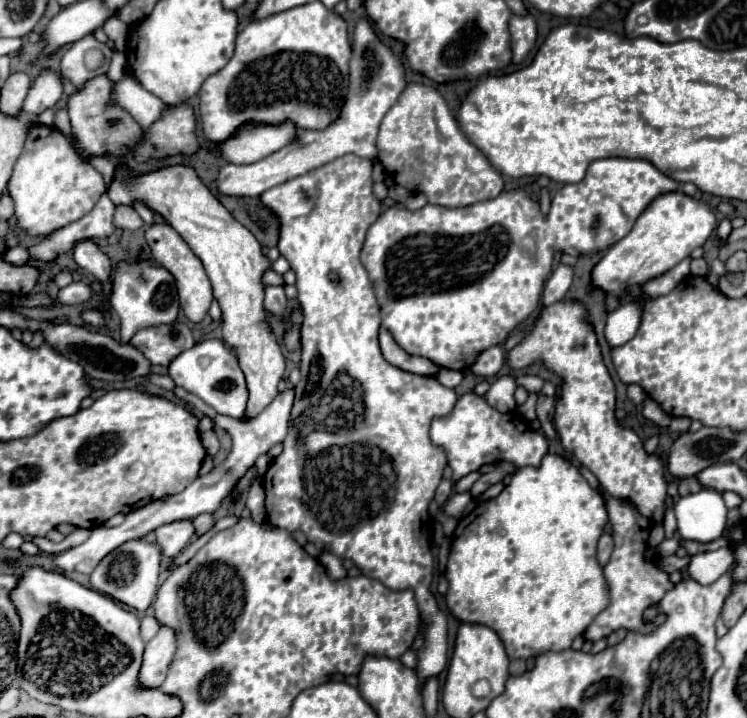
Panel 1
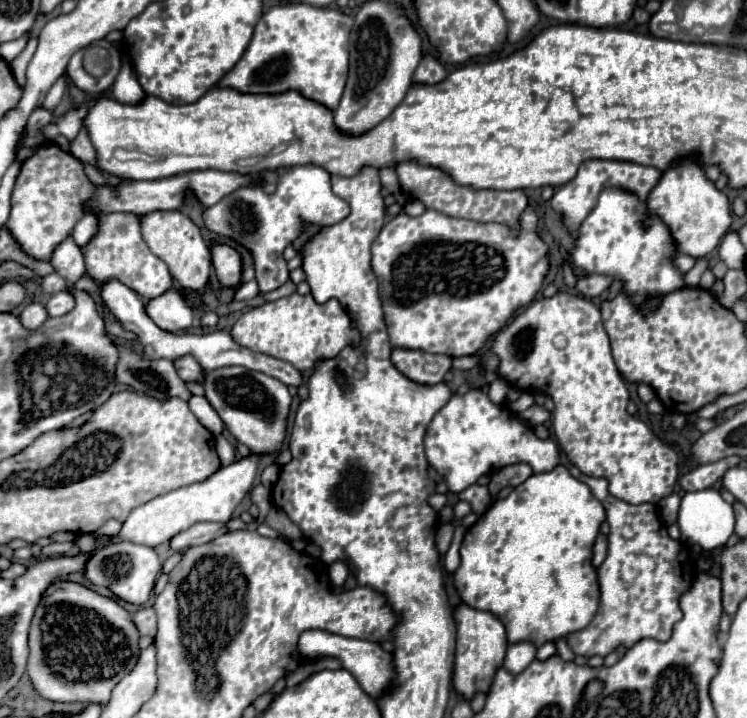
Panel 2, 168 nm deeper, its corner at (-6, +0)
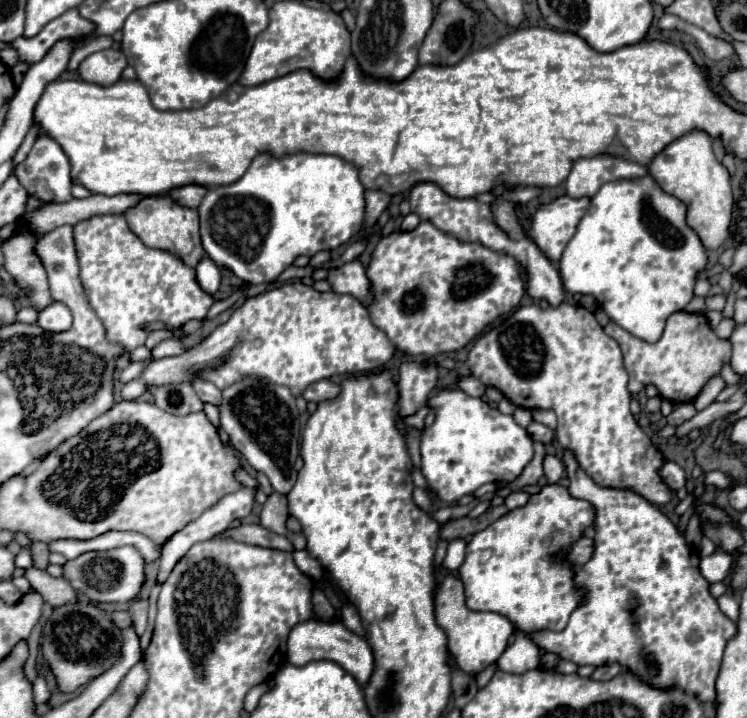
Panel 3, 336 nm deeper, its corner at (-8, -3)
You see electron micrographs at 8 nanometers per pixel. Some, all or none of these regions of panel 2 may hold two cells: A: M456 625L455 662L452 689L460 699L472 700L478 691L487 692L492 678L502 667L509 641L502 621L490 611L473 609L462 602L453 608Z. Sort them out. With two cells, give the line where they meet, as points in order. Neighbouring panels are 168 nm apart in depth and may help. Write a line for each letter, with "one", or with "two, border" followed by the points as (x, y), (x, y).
A: one

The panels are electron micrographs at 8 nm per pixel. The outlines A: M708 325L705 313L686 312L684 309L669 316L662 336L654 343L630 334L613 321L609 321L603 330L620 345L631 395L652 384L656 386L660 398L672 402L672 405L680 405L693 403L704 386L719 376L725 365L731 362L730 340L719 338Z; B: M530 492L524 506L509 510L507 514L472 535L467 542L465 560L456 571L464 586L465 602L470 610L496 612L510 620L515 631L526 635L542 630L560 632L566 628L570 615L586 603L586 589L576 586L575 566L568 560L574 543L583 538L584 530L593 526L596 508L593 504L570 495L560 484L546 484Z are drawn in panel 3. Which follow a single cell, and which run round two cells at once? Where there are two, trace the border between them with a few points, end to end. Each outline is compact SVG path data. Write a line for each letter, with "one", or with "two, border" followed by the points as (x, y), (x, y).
A: one
B: one

